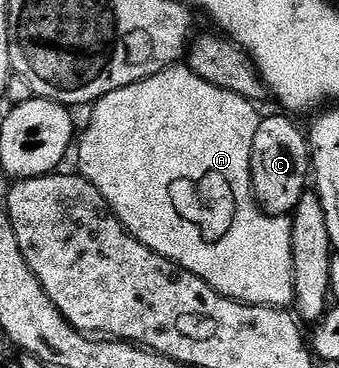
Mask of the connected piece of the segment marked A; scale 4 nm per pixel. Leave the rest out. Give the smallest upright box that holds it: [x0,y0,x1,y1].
[79,66,295,309]

